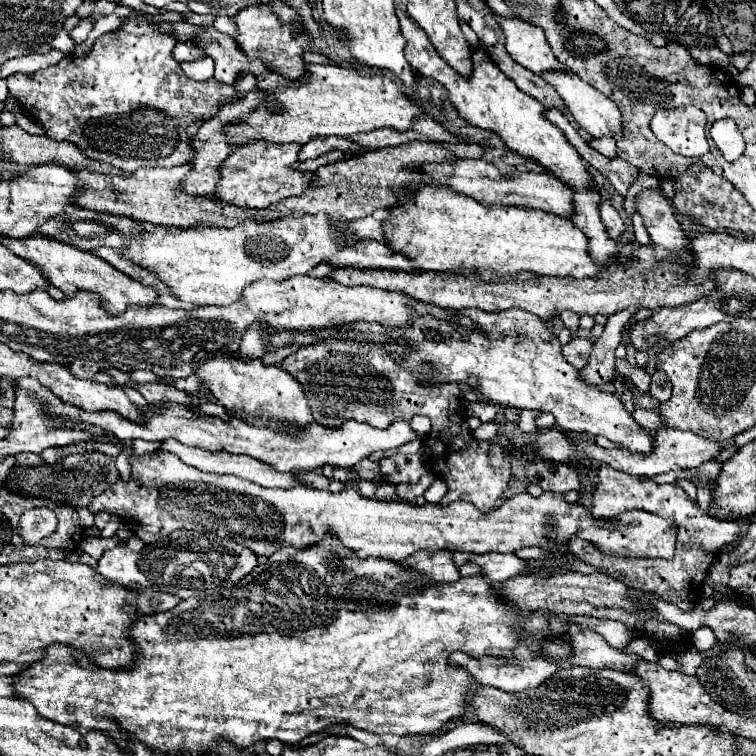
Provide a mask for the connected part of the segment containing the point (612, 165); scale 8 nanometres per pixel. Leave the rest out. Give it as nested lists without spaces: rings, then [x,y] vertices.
[[[548,108],[548,110],[544,112],[544,116],[546,116],[554,126],[558,126],[558,128],[564,132],[566,140],[576,148],[576,152],[578,152],[586,162],[590,162],[600,174],[604,174],[604,176],[610,180],[610,184],[616,188],[618,194],[626,196],[628,186],[630,186],[630,184],[636,180],[636,176],[640,174],[640,170],[638,170],[636,166],[632,166],[632,164],[628,164],[628,162],[624,162],[624,160],[620,160],[620,158],[606,158],[606,156],[602,156],[598,150],[594,150],[592,146],[588,146],[588,142],[586,142],[586,140],[578,134],[578,130],[568,122],[568,118],[562,114],[560,108]]]

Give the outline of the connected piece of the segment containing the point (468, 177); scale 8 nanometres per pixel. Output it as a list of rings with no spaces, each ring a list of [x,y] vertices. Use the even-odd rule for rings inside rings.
[[[460,158],[454,164],[428,164],[422,166],[424,172],[432,174],[434,184],[444,184],[450,186],[454,192],[472,196],[474,200],[480,200],[482,204],[490,206],[518,206],[518,208],[532,208],[532,210],[542,210],[548,214],[556,214],[560,218],[570,218],[574,214],[574,190],[556,176],[550,174],[534,174],[534,172],[524,172],[520,176],[502,176],[494,164],[484,162],[484,160],[472,160],[472,158]]]

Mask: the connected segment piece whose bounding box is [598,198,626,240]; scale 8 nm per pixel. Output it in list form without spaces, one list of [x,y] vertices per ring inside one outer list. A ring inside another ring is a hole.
[[[600,198],[598,208],[600,208],[600,218],[602,218],[602,224],[604,224],[608,236],[614,238],[614,240],[618,240],[618,236],[620,236],[622,232],[626,232],[626,226],[624,226],[622,218],[618,216],[616,208],[614,208],[612,202],[606,200],[606,198]]]

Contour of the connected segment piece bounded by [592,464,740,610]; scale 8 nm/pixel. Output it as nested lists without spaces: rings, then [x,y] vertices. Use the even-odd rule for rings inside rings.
[[[602,464],[598,468],[598,486],[594,490],[592,514],[600,518],[614,518],[626,510],[646,510],[672,520],[678,526],[676,556],[672,560],[648,558],[648,564],[628,564],[624,566],[622,574],[612,572],[612,576],[642,592],[654,592],[662,596],[662,600],[672,602],[682,610],[694,608],[700,600],[702,582],[706,578],[708,566],[712,564],[716,552],[720,552],[724,544],[732,542],[740,534],[738,526],[702,514],[697,503],[693,502],[678,484],[656,484],[646,476],[630,476],[626,472],[614,470],[608,464]]]

